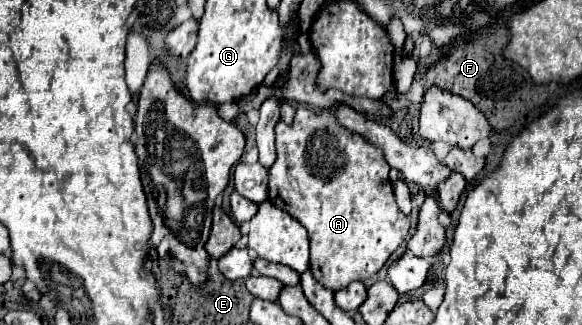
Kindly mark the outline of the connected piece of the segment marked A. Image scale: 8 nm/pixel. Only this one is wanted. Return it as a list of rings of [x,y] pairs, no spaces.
[[[298,106],[292,124],[286,124],[282,120],[276,124],[276,154],[278,154],[278,158],[276,158],[274,166],[270,168],[270,172],[268,172],[268,200],[274,206],[278,206],[280,210],[286,210],[292,218],[296,218],[308,230],[308,238],[310,238],[310,272],[314,274],[314,278],[320,284],[324,284],[324,286],[328,286],[330,290],[336,292],[336,290],[348,286],[354,280],[362,282],[362,280],[374,276],[384,266],[384,262],[390,258],[390,254],[406,240],[408,228],[410,228],[410,220],[404,214],[400,214],[400,208],[396,208],[394,194],[392,194],[392,184],[390,184],[390,178],[388,178],[390,166],[388,166],[388,162],[384,158],[384,152],[380,148],[372,146],[364,136],[348,132],[344,126],[340,126],[332,110],[320,110],[316,114],[312,108]]]

